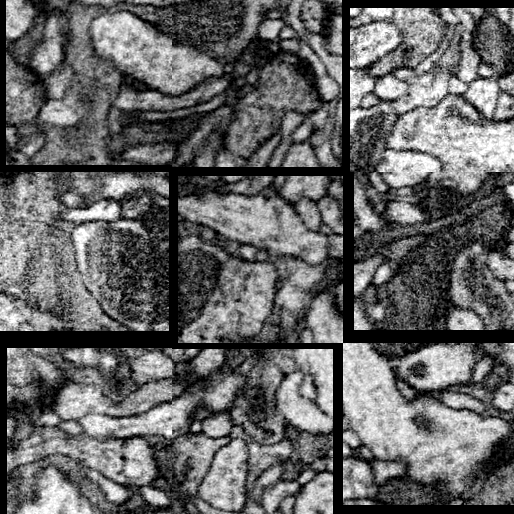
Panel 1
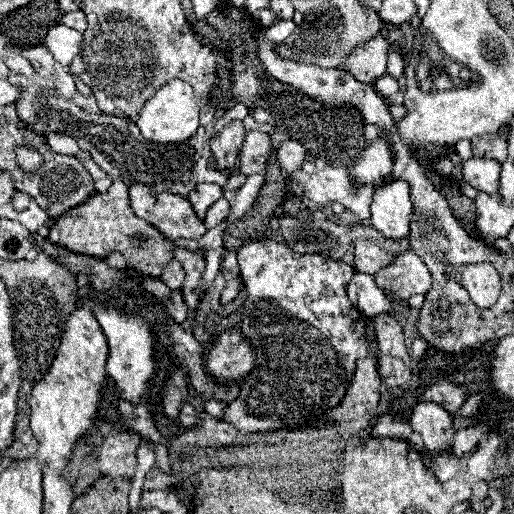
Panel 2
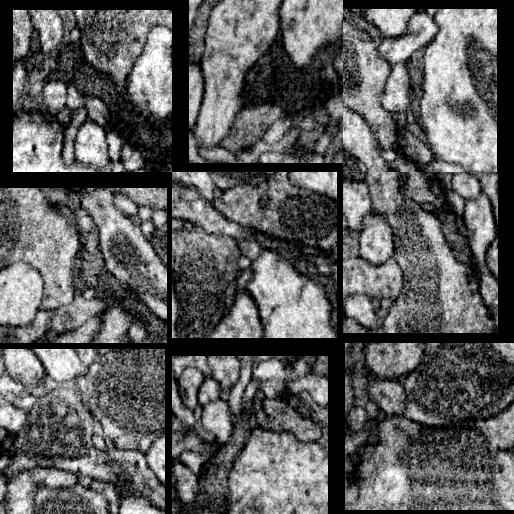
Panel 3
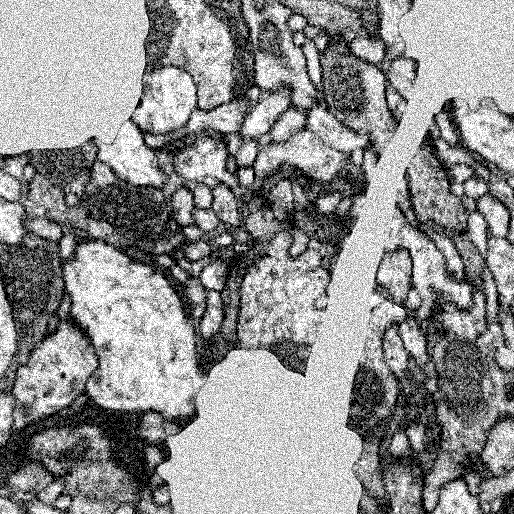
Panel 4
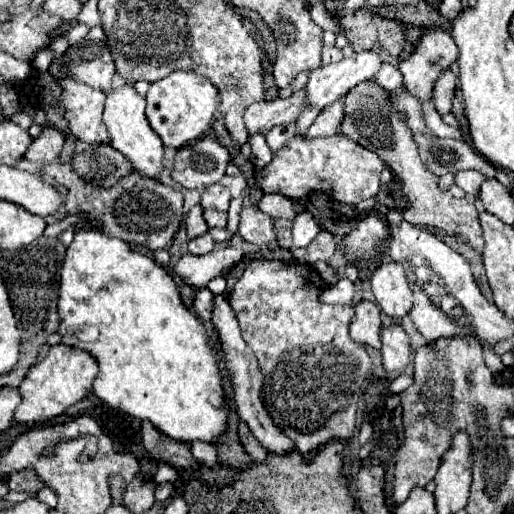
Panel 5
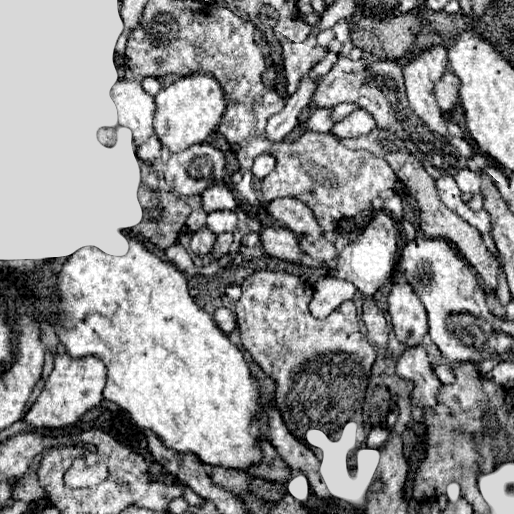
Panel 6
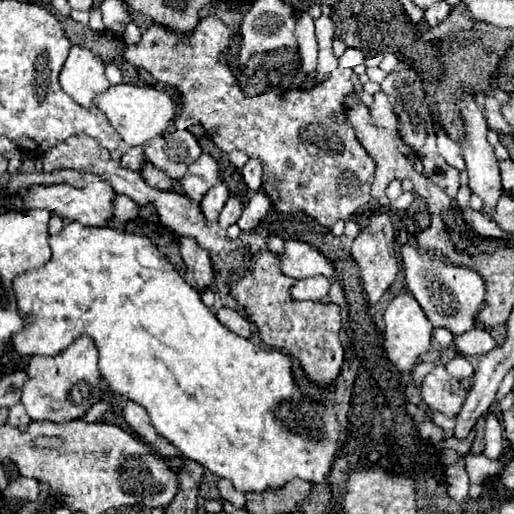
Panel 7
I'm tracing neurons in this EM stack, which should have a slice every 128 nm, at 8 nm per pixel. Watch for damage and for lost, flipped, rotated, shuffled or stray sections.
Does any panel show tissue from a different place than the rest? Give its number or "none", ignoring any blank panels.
none

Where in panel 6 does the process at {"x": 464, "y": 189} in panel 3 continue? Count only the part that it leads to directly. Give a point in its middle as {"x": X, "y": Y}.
{"x": 469, "y": 181}

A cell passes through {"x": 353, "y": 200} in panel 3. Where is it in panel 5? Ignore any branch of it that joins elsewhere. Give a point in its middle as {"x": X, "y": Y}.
{"x": 448, "y": 303}

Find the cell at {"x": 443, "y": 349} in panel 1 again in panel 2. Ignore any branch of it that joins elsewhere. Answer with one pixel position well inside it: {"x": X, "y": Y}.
{"x": 387, "y": 86}

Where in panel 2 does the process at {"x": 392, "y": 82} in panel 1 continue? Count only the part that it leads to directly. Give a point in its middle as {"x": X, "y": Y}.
{"x": 64, "y": 145}

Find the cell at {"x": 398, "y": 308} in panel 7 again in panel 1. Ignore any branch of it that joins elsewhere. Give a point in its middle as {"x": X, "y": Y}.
{"x": 304, "y": 415}

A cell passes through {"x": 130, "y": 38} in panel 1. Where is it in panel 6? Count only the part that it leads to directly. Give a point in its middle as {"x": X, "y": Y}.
{"x": 75, "y": 386}

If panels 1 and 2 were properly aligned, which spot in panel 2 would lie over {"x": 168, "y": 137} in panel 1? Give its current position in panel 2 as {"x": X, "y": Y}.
{"x": 147, "y": 355}

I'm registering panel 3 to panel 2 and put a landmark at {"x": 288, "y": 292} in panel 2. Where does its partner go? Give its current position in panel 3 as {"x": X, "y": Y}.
{"x": 268, "y": 479}

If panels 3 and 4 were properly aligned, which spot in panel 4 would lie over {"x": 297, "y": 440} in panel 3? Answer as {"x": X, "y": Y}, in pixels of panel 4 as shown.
{"x": 286, "y": 248}

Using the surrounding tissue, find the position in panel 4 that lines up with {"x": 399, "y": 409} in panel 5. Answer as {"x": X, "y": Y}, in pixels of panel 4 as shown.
{"x": 430, "y": 419}

